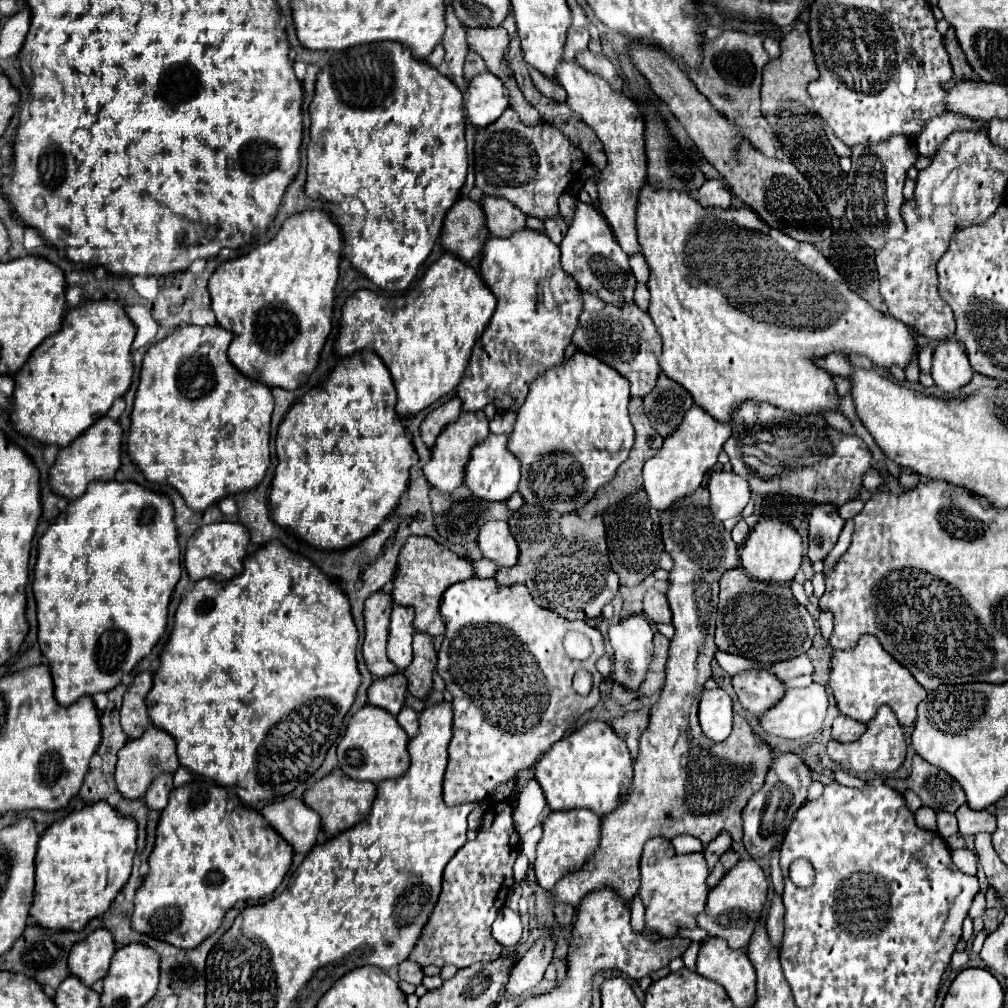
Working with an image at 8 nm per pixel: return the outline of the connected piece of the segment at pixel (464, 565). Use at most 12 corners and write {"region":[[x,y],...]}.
{"region":[[410,536],[398,556],[394,602],[414,628],[446,632],[440,600],[474,564],[434,538]]}

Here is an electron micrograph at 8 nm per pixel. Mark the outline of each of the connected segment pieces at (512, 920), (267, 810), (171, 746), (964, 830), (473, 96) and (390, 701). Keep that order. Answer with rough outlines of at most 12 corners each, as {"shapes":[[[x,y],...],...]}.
{"shapes":[[[504,906],[492,924],[502,946],[522,938],[518,912]],[[298,798],[262,816],[300,854],[316,844],[320,816]],[[150,726],[118,752],[116,788],[142,798],[180,766],[174,738]],[[958,808],[958,832],[992,834],[996,820],[988,810]],[[492,72],[468,84],[466,116],[486,128],[506,108],[506,86]],[[402,672],[376,678],[368,704],[396,716],[404,708],[408,682]]]}

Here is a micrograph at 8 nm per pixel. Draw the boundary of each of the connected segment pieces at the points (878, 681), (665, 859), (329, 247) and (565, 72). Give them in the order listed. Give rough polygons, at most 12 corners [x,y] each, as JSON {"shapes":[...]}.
{"shapes":[[[874,636],[834,652],[830,688],[866,724],[914,724],[926,688]],[[646,842],[646,928],[678,936],[704,910],[704,852]],[[324,210],[210,278],[230,362],[296,390],[332,330]],[[576,62],[558,66],[566,104],[604,144],[600,210],[628,256],[640,252],[644,118]]]}

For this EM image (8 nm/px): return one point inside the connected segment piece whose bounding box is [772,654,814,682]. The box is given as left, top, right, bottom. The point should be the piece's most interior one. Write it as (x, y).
(800, 665)

